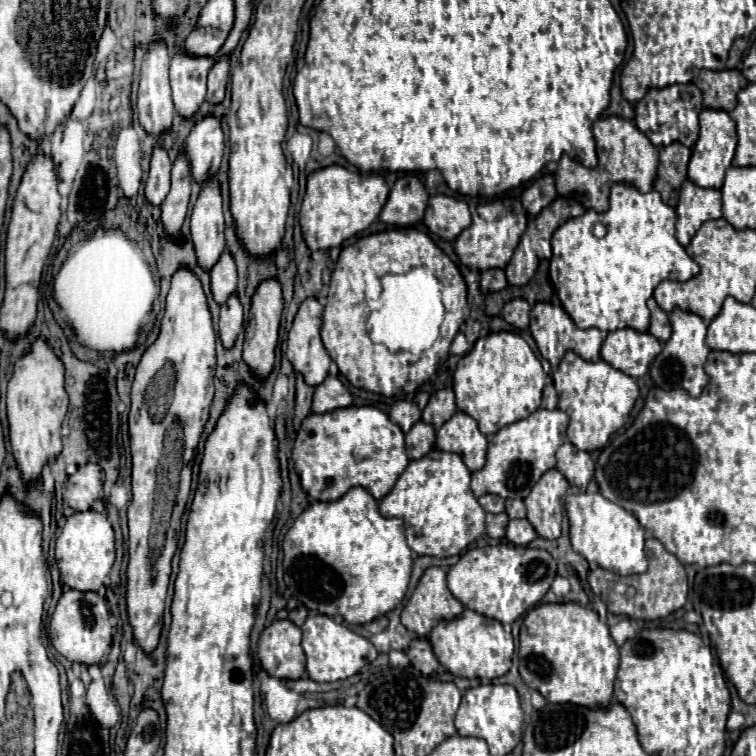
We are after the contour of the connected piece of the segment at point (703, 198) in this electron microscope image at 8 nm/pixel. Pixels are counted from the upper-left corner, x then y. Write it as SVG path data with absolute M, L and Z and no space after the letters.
M686 179L680 189L676 215L676 237L686 247L704 221L722 217L722 195L718 189L704 189Z

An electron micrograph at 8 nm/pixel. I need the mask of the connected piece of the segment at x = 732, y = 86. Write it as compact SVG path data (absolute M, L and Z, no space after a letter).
M702 69L696 79L696 85L704 95L704 107L732 111L736 107L736 93L746 85L746 79L738 69Z

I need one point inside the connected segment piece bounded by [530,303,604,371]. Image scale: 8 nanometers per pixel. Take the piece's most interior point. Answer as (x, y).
(554, 332)

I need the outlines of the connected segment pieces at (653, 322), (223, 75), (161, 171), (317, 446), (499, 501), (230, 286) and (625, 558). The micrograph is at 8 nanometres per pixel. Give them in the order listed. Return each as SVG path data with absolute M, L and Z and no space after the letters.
M648 299L648 307L650 307L650 333L660 339L660 341L668 341L672 329L668 323L668 315L656 305L654 299Z
M224 55L220 57L210 73L208 73L208 95L206 99L210 103L220 103L224 99L224 89L226 89L226 81L228 81L228 69L230 69L230 57Z
M156 145L152 149L152 159L150 159L150 173L146 179L146 199L152 205L160 205L170 189L170 169L172 169L172 161L168 159L168 153Z
M350 405L348 409L334 409L332 413L310 413L298 431L292 461L304 491L318 501L336 501L356 485L368 489L374 499L380 501L410 463L402 429L392 423L384 411L372 405Z
M484 495L478 499L480 505L484 507L484 511L488 513L502 513L504 511L504 499L496 497L496 495Z
M228 249L222 251L216 265L210 269L210 277L214 299L222 305L228 299L228 295L236 289L236 263Z
M600 493L566 495L564 507L568 513L572 547L576 553L580 553L586 559L590 570L602 567L618 575L634 575L646 571L648 567L648 559L644 555L646 531L632 513L608 501Z

